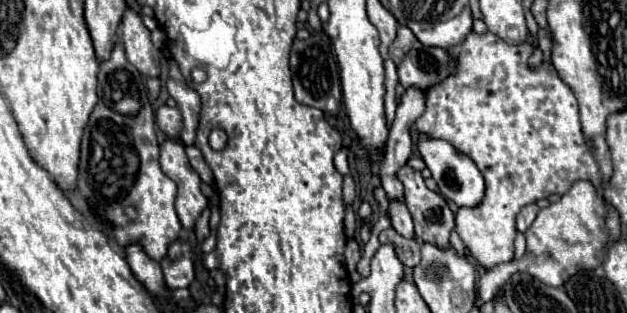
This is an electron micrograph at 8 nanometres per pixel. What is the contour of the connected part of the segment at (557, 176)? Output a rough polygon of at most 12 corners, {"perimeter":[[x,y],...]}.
{"perimeter":[[471,31],[415,123],[467,153],[455,231],[513,259],[521,207],[603,183],[573,91],[535,47]]}

